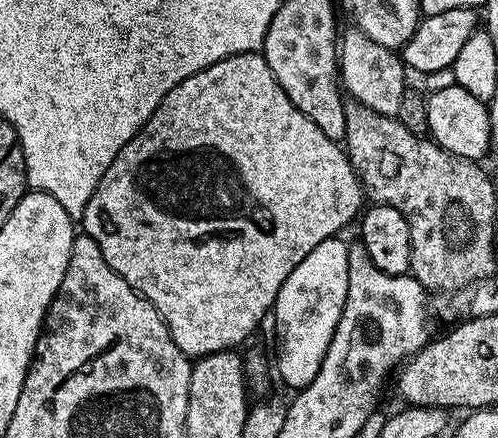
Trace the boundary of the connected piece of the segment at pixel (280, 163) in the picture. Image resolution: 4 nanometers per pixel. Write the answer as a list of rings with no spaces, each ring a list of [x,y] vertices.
[[[241,52],[224,58],[220,62],[215,62],[213,66],[207,66],[202,72],[198,72],[194,76],[190,76],[186,80],[182,80],[182,84],[178,84],[168,95],[162,100],[162,104],[154,112],[154,116],[150,116],[150,120],[142,127],[131,140],[122,148],[122,152],[118,152],[118,156],[114,160],[114,164],[110,164],[110,168],[106,168],[106,176],[102,176],[102,180],[98,184],[98,188],[94,192],[94,196],[90,196],[90,200],[86,204],[86,212],[82,219],[83,233],[89,234],[98,244],[98,248],[102,248],[102,256],[106,260],[106,264],[110,264],[110,268],[114,268],[114,272],[118,272],[118,276],[122,276],[122,280],[126,280],[126,284],[130,284],[130,288],[134,288],[147,302],[155,308],[162,320],[166,324],[166,328],[170,332],[170,336],[174,340],[174,344],[178,344],[178,348],[186,355],[189,360],[199,360],[218,354],[223,350],[235,351],[236,346],[240,346],[256,329],[260,326],[260,321],[264,317],[269,317],[270,311],[276,302],[276,297],[283,287],[284,281],[290,276],[290,272],[297,266],[303,258],[314,248],[318,248],[318,244],[322,244],[322,240],[327,238],[335,238],[341,233],[343,226],[348,226],[357,221],[358,215],[365,209],[366,191],[361,183],[360,175],[356,173],[356,167],[352,165],[349,155],[343,149],[340,150],[335,141],[325,136],[322,128],[318,128],[318,124],[314,124],[314,120],[307,118],[300,109],[290,100],[290,96],[286,96],[286,92],[282,88],[282,84],[278,84],[278,80],[274,76],[274,72],[270,68],[270,64],[265,60],[263,53],[260,52]]]

